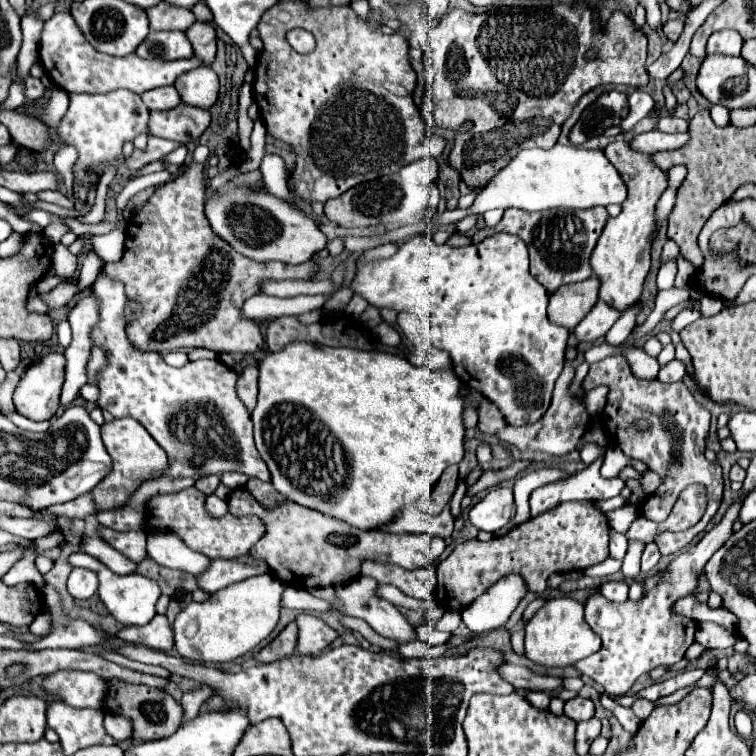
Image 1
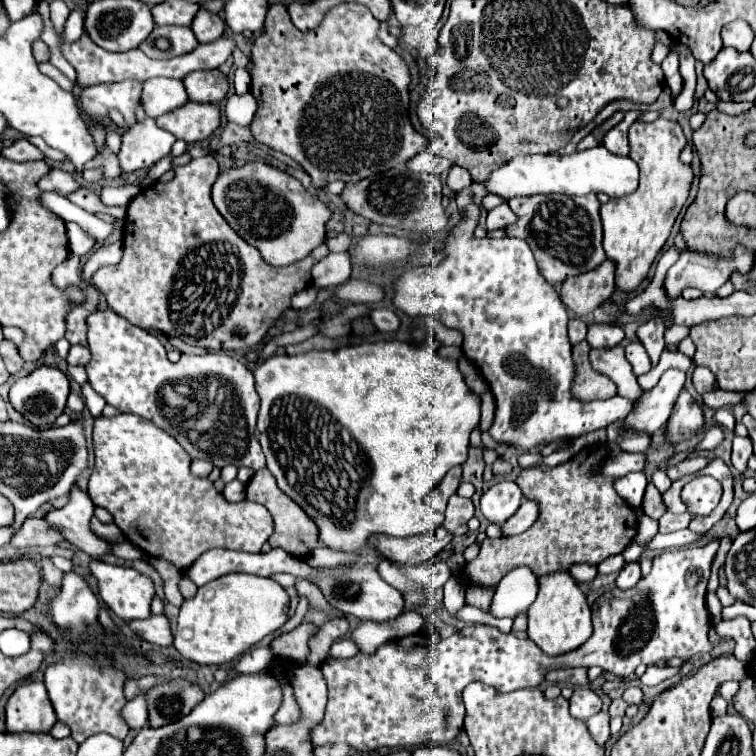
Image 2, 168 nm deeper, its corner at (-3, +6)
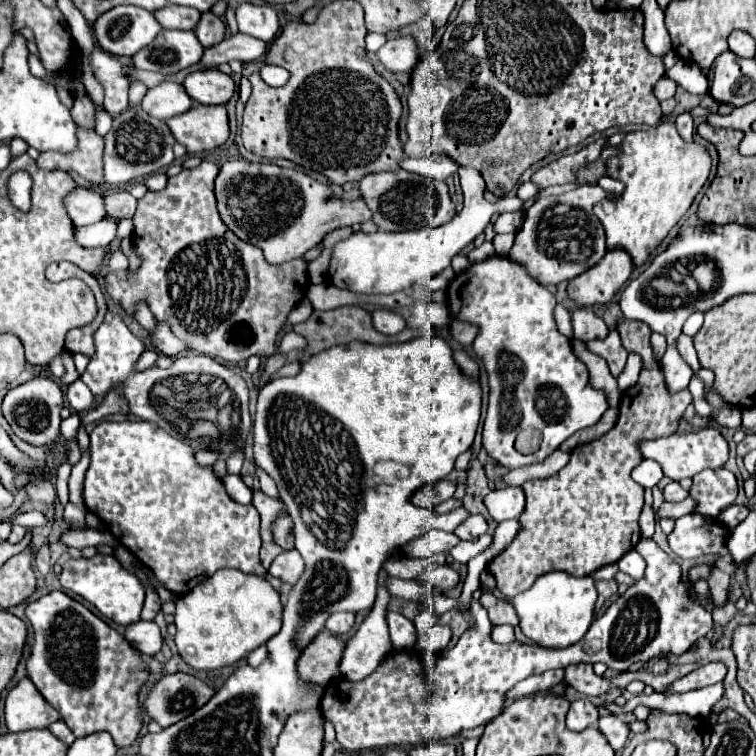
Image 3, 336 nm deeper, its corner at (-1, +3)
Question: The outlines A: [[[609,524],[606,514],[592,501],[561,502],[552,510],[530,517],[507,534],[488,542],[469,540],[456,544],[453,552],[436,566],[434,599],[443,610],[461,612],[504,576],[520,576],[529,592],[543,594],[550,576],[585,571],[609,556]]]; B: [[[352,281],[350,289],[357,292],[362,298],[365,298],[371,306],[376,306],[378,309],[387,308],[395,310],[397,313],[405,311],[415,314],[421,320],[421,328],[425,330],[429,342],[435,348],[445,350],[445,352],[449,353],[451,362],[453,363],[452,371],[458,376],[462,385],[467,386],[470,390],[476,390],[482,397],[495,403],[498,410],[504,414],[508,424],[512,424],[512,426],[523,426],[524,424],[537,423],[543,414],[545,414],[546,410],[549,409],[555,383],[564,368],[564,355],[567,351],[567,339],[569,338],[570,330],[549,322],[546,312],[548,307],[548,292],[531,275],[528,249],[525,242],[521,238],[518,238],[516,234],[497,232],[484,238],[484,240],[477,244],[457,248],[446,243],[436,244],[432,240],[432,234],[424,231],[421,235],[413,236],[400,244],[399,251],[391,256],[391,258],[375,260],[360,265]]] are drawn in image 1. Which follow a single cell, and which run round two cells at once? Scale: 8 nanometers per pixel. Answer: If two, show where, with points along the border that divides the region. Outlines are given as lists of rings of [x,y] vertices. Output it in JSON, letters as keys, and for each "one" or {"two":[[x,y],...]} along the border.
{"A":"one","B":"one"}

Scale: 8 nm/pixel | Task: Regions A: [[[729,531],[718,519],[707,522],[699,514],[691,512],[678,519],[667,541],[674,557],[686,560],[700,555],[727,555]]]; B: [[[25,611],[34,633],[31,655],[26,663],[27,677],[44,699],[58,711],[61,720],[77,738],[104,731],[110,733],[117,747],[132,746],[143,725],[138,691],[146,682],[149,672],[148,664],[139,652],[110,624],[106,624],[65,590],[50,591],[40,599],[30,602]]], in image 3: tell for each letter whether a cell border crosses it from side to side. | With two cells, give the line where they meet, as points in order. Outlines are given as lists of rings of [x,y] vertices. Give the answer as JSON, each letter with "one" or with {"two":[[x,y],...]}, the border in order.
{"A":"one","B":"one"}

